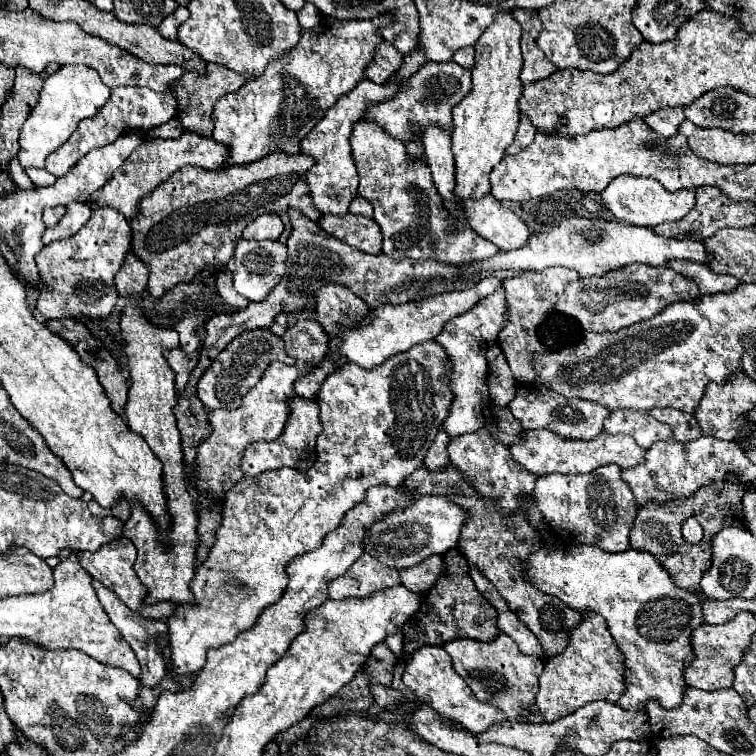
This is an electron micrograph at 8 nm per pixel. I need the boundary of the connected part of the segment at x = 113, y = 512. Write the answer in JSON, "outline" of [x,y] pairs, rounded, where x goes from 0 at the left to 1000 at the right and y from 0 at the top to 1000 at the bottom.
{"outline":[[[159,661],[156,667],[151,667],[146,672],[146,683],[153,683],[153,685],[159,685],[159,688],[167,690],[172,685],[172,664],[169,661]]]}

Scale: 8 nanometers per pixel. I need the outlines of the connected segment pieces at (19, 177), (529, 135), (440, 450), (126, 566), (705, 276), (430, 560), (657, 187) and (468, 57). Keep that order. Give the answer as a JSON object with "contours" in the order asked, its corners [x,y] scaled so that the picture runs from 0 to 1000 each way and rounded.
{"contours":[[[[19,209],[16,214],[13,214],[13,238],[24,246],[24,249],[40,249],[42,246],[42,241],[40,241],[40,235],[32,230],[32,222],[26,220],[26,214],[24,214],[24,209]]],[[[690,148],[690,151],[688,151],[688,169],[685,169],[685,177],[683,177],[680,188],[669,196],[669,204],[683,204],[683,201],[688,201],[690,196],[696,196],[696,193],[706,185],[706,175],[709,175],[709,169],[704,167],[701,156]]],[[[582,563],[579,569],[579,577],[574,582],[574,587],[569,590],[563,606],[561,606],[561,614],[566,622],[577,622],[577,619],[587,619],[593,614],[593,603],[590,603],[590,590],[595,585],[595,577],[590,574],[590,569]]],[[[153,712],[153,714],[148,714],[146,720],[138,720],[130,730],[116,730],[116,728],[111,728],[111,730],[106,730],[103,733],[103,741],[106,741],[106,746],[108,746],[108,751],[122,762],[122,765],[127,765],[130,770],[135,770],[140,778],[146,778],[151,786],[156,786],[164,796],[167,796],[167,802],[175,807],[175,810],[183,810],[185,815],[190,815],[190,817],[204,817],[204,820],[220,820],[222,815],[228,815],[230,812],[230,802],[225,799],[225,796],[209,796],[209,799],[204,799],[204,802],[190,802],[188,799],[188,791],[190,791],[190,786],[193,786],[193,778],[185,772],[185,767],[183,767],[183,762],[180,762],[180,757],[177,757],[177,741],[180,741],[180,725],[177,725],[177,720],[169,714],[169,712]]],[[[894,344],[892,349],[886,349],[889,357],[907,362],[913,368],[921,370],[923,381],[929,389],[947,389],[947,386],[968,386],[974,384],[981,373],[974,365],[966,362],[947,362],[939,354],[929,354],[929,349],[913,349],[907,344]]],[[[566,735],[563,741],[529,754],[529,770],[548,780],[548,783],[561,783],[569,780],[571,772],[579,767],[579,762],[587,757],[587,743],[585,735]]],[[[817,233],[796,254],[796,270],[810,280],[812,288],[817,288],[823,294],[865,302],[876,294],[892,294],[892,291],[905,288],[918,275],[921,265],[918,265],[918,251],[884,254],[881,249],[876,249],[876,243],[870,243],[862,235]]],[[[614,61],[614,63],[608,63],[603,71],[601,71],[601,77],[598,77],[603,85],[608,85],[608,87],[614,87],[614,90],[624,90],[627,87],[627,61]]]]}

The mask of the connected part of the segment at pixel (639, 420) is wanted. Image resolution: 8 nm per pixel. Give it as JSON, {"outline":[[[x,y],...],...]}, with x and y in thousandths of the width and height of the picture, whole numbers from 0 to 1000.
{"outline":[[[812,542],[802,556],[804,574],[831,574],[849,593],[860,593],[870,582],[889,579],[884,561],[865,556],[857,545],[844,542]]]}

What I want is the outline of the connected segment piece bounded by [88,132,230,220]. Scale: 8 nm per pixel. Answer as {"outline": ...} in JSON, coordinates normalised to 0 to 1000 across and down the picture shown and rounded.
{"outline":[[[243,175],[233,185],[196,185],[188,188],[188,193],[180,196],[180,201],[175,201],[175,206],[164,212],[164,217],[143,235],[143,241],[116,262],[116,272],[122,278],[146,272],[161,280],[167,291],[175,291],[185,280],[188,262],[201,257],[204,249],[220,241],[230,228],[241,225],[243,220],[262,220],[270,225],[296,225],[304,220],[302,212],[304,212],[304,193],[283,188],[283,183],[265,180],[259,175]]]}

